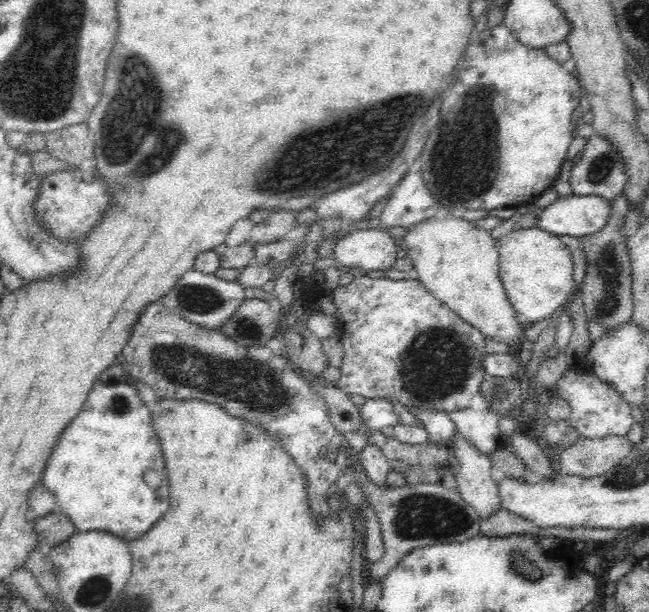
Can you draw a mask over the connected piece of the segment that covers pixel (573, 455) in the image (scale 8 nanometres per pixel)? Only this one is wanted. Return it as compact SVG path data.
M626 435L599 439L580 436L562 452L561 472L576 477L596 477L618 466L619 462L631 453L633 447Z

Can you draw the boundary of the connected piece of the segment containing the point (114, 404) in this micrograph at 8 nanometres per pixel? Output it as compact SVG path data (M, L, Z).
M99 379L94 383L92 391L88 394L87 400L82 405L80 414L66 426L66 430L62 432L58 444L54 446L54 454L50 456L43 470L41 481L44 487L54 494L56 505L60 506L61 512L64 513L77 528L77 531L105 531L106 533L114 534L120 539L134 540L138 538L140 534L144 534L158 518L162 518L162 512L168 510L168 494L170 494L170 486L168 486L168 471L165 463L165 456L162 452L161 442L156 434L152 414L149 411L149 407L140 398L137 388L134 384L126 383L124 379L121 379L115 383L103 383Z

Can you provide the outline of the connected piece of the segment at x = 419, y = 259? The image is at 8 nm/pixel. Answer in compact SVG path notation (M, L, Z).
M446 215L442 219L435 217L422 220L406 227L403 243L400 248L406 251L406 258L413 263L412 271L417 274L417 280L442 304L454 310L462 321L470 323L482 332L484 337L491 336L509 346L516 346L524 340L524 325L510 306L504 286L499 276L499 255L495 240L490 237L490 231L478 226L475 222L466 221L462 217Z

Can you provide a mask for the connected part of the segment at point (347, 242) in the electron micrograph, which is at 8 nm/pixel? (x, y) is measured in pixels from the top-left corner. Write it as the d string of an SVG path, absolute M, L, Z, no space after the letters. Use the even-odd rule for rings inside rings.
M367 228L340 233L332 246L332 259L341 269L390 270L397 251L386 230Z

